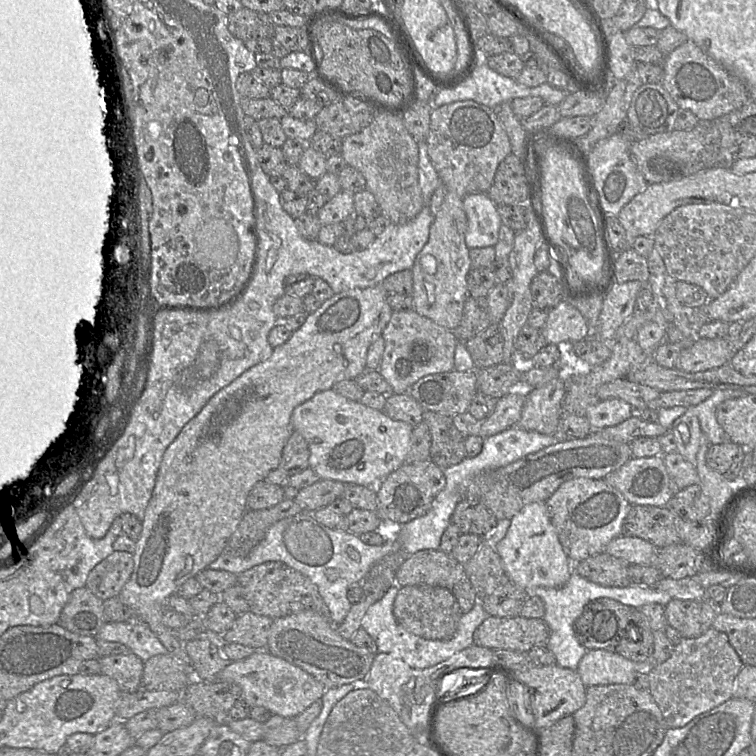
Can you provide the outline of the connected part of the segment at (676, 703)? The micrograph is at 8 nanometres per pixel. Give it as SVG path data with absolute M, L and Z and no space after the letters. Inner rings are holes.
M713 627L696 638L682 638L674 645L672 655L648 673L649 692L659 706L669 728L687 725L705 713L733 698L735 680L743 663L725 633Z

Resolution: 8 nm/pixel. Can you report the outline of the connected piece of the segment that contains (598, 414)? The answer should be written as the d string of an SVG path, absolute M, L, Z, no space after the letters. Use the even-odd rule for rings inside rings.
M612 398L590 406L585 415L593 429L604 429L620 424L634 414L636 412L629 403Z

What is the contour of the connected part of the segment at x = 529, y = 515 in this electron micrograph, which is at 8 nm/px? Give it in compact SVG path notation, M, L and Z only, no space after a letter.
M546 502L523 507L511 518L505 537L495 546L508 579L524 589L563 586L573 572L573 563L565 554L555 527L549 518Z

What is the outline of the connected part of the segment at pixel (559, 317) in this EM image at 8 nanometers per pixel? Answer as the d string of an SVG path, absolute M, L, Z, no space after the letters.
M561 300L549 309L541 330L548 344L576 343L590 335L591 326L576 307Z

